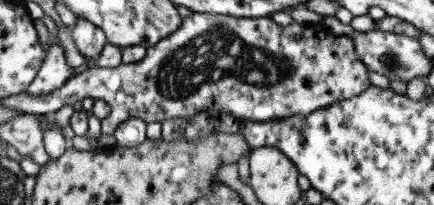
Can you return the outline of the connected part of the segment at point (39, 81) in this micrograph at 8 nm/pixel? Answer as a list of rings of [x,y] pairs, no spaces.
[[[58,35],[54,40],[50,37],[50,49],[47,55],[42,59],[42,65],[36,74],[36,77],[30,82],[25,93],[30,93],[32,97],[46,95],[56,89],[60,89],[74,74],[74,69],[70,67],[64,56]]]

